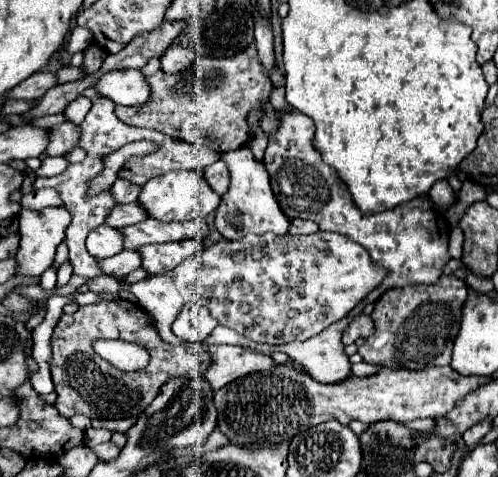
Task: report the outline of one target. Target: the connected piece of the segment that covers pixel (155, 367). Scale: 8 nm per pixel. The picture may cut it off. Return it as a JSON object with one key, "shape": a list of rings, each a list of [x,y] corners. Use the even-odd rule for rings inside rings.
{"shape":[[[101,301],[95,305],[83,305],[73,315],[61,315],[53,337],[53,359],[51,375],[57,391],[55,407],[63,417],[85,415],[89,419],[125,419],[137,417],[147,405],[155,399],[161,385],[173,375],[195,375],[201,367],[197,353],[187,345],[169,345],[157,333],[157,327],[151,325],[149,313],[131,301]],[[95,339],[125,339],[143,345],[151,353],[151,363],[147,369],[137,373],[123,373],[107,361],[103,361],[93,351]]]}

